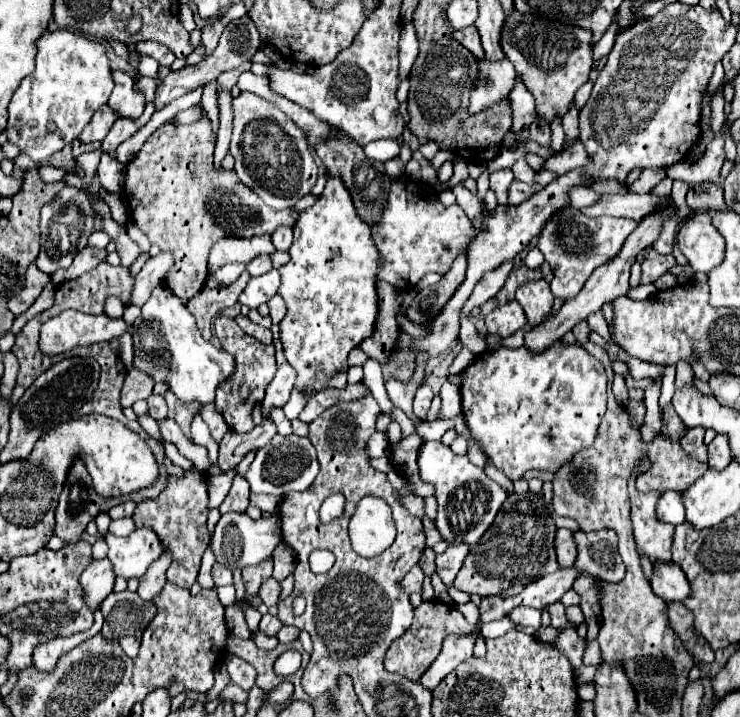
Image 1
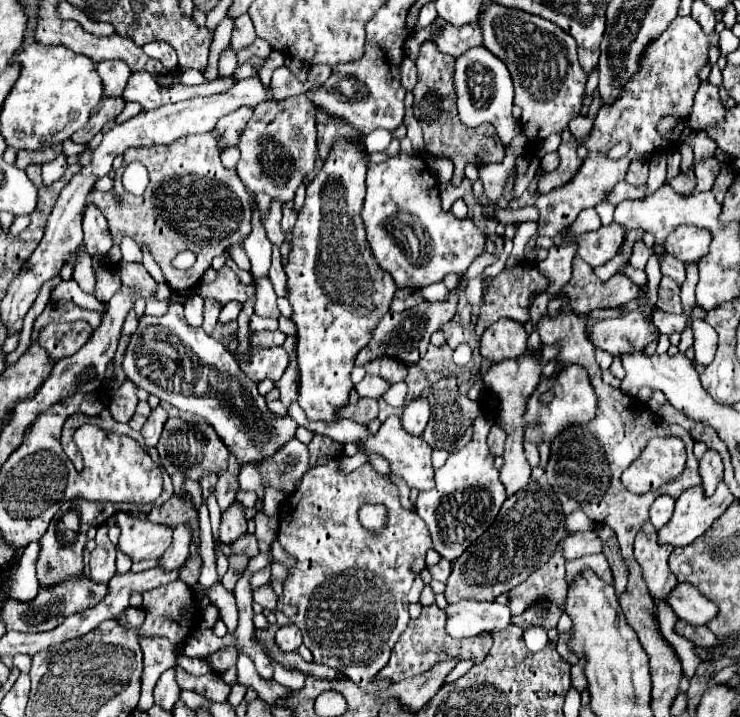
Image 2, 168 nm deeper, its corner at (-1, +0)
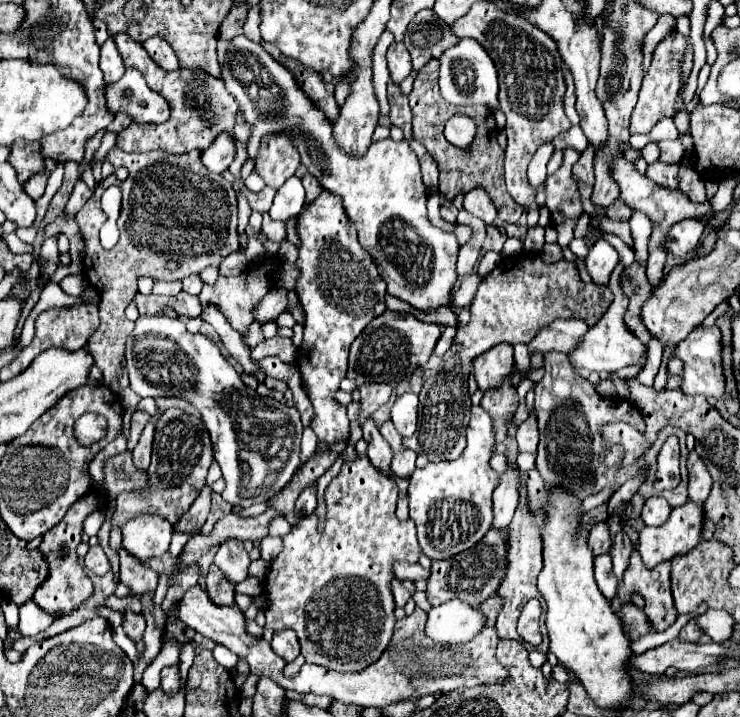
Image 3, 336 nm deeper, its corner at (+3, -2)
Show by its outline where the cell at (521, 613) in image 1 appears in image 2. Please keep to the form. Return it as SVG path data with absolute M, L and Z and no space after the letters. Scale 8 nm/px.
M457 602L445 608L447 612L447 632L453 638L477 636L491 630L501 630L511 626L511 610L499 602Z

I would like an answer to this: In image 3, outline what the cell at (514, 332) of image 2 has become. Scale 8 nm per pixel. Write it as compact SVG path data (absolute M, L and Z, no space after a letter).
M499 344L473 360L475 380L481 392L495 390L513 372L513 346Z

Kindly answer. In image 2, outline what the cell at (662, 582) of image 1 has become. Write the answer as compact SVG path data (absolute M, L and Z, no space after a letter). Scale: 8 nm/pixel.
M679 582L669 592L669 604L675 614L687 620L691 626L703 626L717 614L717 606L707 600L695 586L689 586L689 582Z

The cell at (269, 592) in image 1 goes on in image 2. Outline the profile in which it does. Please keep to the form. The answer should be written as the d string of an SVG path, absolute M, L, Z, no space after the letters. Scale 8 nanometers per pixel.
M263 584L253 592L253 598L257 604L261 604L265 610L275 610L277 608L277 594L271 584Z

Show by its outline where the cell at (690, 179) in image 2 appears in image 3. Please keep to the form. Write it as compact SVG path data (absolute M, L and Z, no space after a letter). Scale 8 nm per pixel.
M653 162L647 166L647 172L645 176L649 180L653 180L655 184L659 186L665 186L665 188L677 188L679 184L679 178L677 178L677 170L679 166L677 164L665 164L665 162Z

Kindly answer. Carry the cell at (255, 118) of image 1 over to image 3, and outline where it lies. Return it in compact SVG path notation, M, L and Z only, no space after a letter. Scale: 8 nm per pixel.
M267 136L261 142L255 168L271 188L281 188L299 166L299 152L287 136Z

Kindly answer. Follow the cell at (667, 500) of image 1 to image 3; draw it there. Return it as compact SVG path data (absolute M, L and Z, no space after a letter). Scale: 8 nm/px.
M653 496L653 498L647 498L643 512L641 512L641 518L647 526L661 526L663 522L667 522L669 514L671 514L669 502L665 498Z

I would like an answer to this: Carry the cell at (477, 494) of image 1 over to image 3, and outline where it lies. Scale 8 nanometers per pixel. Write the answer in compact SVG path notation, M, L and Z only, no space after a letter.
M473 406L471 408L471 420L467 428L467 448L465 452L451 462L439 462L439 464L427 464L425 468L417 468L413 476L409 478L409 510L411 510L411 520L417 526L417 538L421 552L431 558L431 560L443 560L449 556L455 556L463 550L469 550L477 540L489 532L491 522L493 522L493 508L491 508L491 494L499 484L499 474L489 466L489 460L493 456L493 446L495 446L495 430L491 416L481 408Z

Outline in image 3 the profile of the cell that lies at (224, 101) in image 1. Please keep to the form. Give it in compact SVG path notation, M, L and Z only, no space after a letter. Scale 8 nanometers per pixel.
M247 2L235 4L229 10L229 14L225 16L225 20L221 22L221 28L219 28L219 34L221 34L223 40L231 40L233 36L243 34L243 24L247 20L247 12L249 12L249 4Z

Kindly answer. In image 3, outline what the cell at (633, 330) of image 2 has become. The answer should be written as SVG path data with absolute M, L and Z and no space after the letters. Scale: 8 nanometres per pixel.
M553 320L553 324L547 324L537 332L537 336L527 344L529 352L571 352L579 338L587 332L587 324L581 320Z

